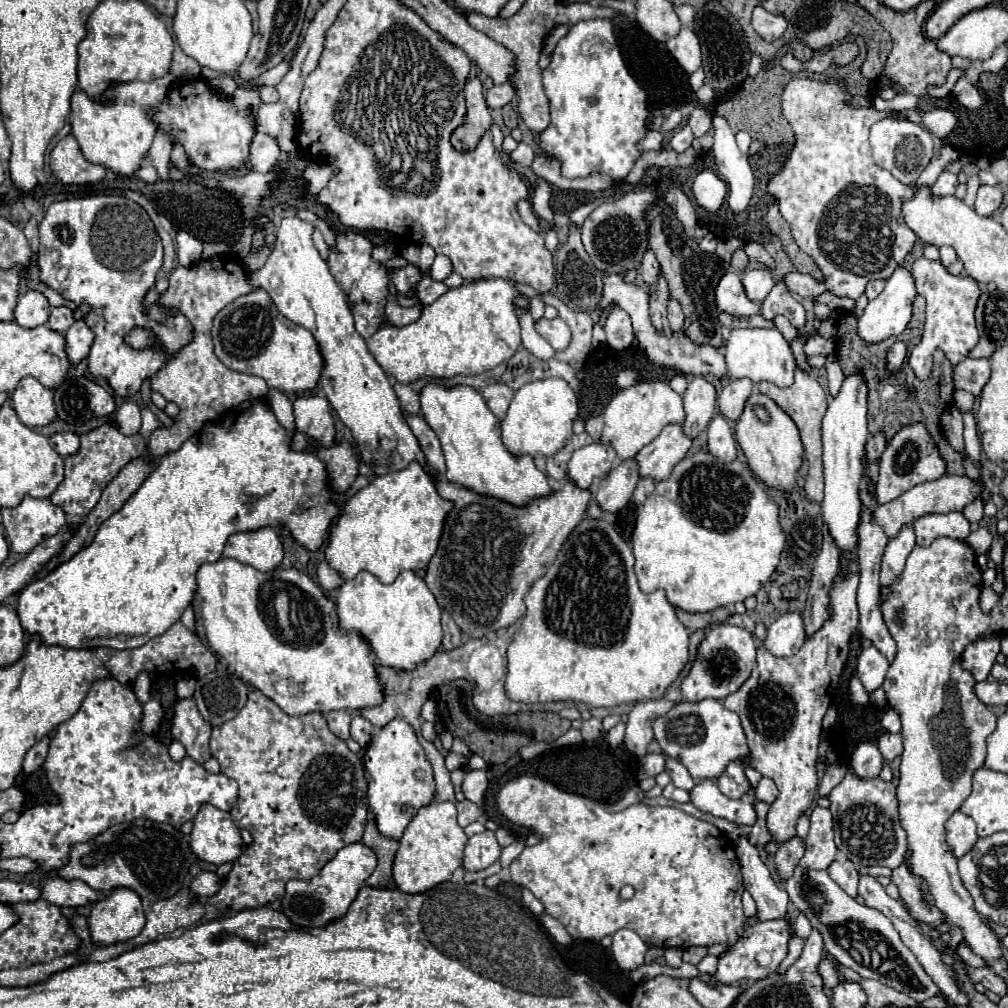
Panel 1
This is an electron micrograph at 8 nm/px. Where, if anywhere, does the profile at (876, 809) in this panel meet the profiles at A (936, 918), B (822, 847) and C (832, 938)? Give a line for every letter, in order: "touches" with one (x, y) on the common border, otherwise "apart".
A: touches (902, 861)
B: touches (832, 831)
C: apart

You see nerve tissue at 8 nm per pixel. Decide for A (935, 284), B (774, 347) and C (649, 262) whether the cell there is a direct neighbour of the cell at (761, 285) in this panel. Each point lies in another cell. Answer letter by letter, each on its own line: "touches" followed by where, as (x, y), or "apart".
A: apart
B: apart
C: apart

